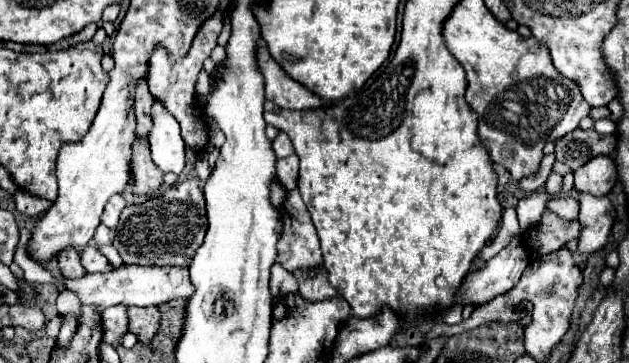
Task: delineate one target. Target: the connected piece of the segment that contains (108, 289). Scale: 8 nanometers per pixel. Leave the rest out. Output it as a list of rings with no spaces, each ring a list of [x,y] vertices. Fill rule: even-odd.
[[[122,266],[108,274],[84,274],[76,280],[64,280],[64,286],[72,290],[82,304],[94,304],[102,312],[108,306],[124,304],[124,306],[160,306],[174,298],[188,300],[194,294],[194,284],[190,282],[190,274],[186,268],[170,266],[170,268],[142,268],[142,266]]]

